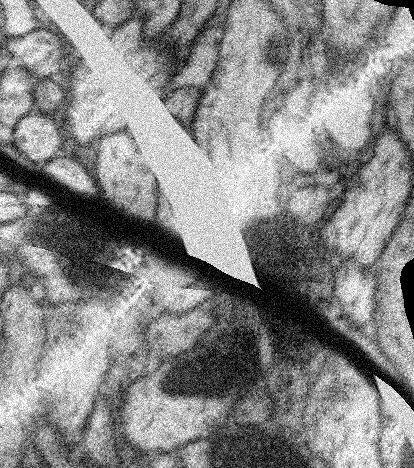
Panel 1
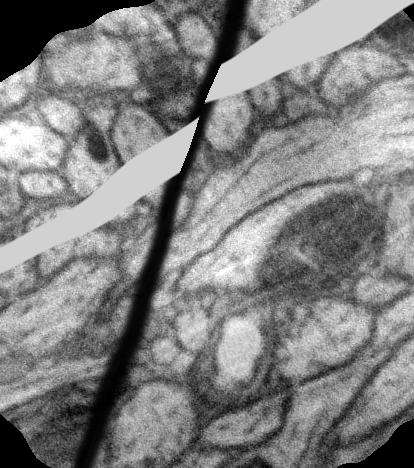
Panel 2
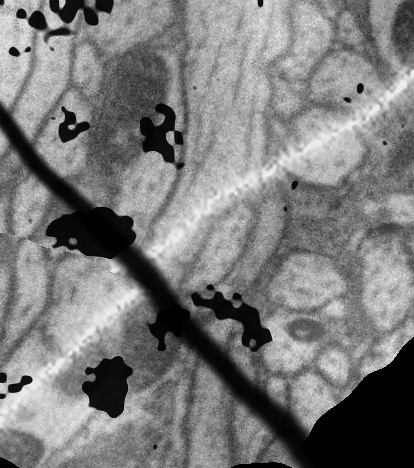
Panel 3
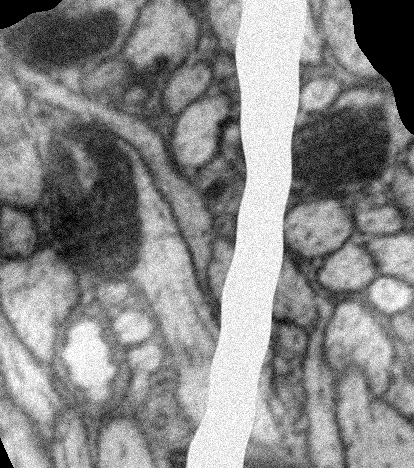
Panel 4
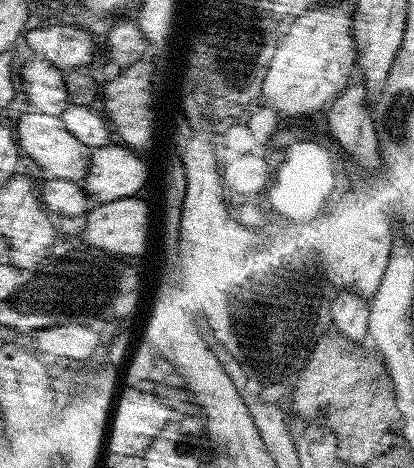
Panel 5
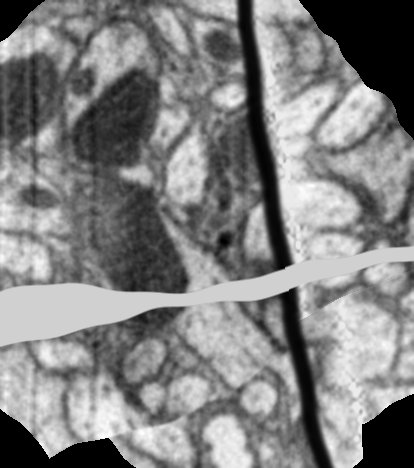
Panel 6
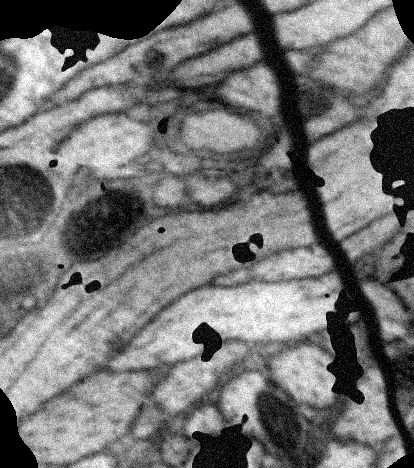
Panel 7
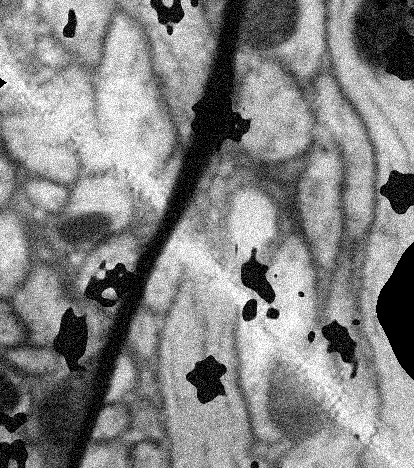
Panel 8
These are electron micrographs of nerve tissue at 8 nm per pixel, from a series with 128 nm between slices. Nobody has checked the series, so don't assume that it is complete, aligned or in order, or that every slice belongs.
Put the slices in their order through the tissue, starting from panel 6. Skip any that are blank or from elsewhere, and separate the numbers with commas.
6, 1, 4, 5, 2, 3, 8, 7

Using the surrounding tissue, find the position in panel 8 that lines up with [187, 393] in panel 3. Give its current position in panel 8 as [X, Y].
[210, 35]

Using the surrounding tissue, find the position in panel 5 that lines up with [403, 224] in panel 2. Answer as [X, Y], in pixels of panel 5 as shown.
[310, 397]

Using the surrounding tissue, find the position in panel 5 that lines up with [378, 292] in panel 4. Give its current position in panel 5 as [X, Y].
[105, 130]

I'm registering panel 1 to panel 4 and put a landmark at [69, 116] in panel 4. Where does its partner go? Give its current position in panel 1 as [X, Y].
[287, 384]

